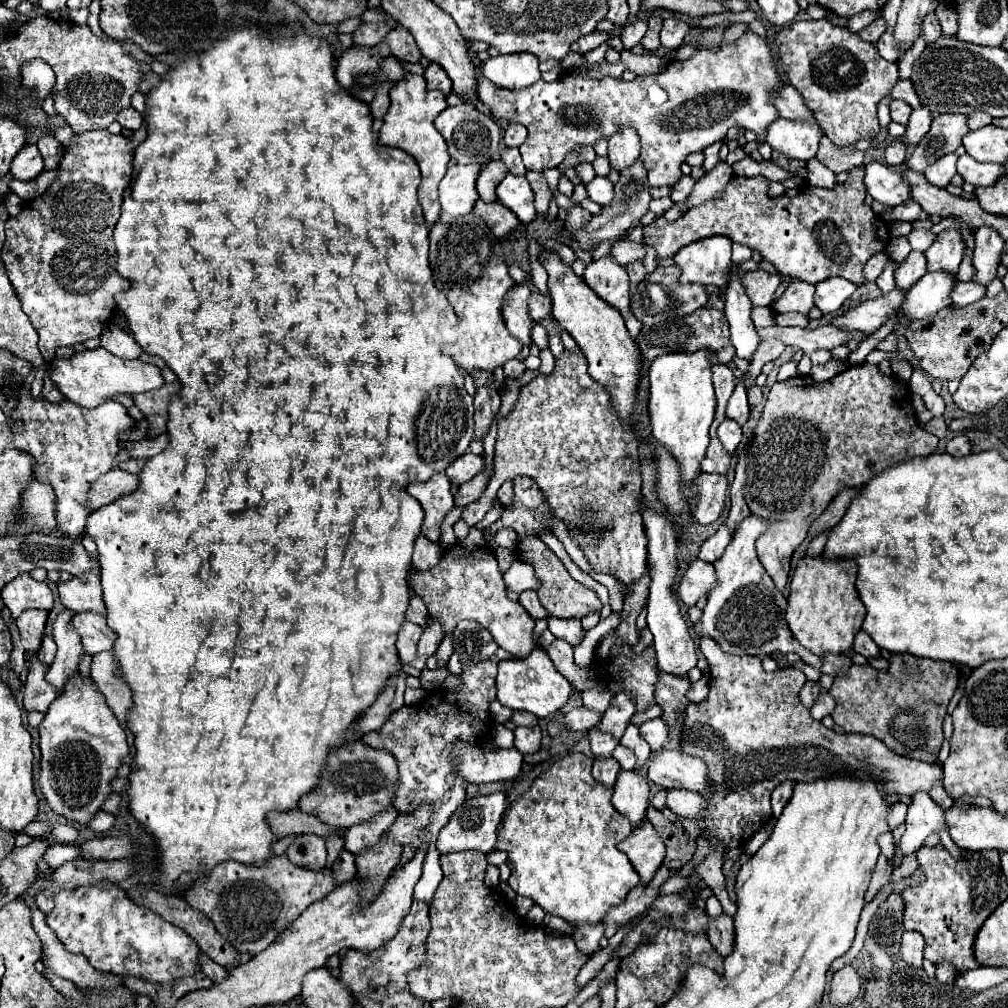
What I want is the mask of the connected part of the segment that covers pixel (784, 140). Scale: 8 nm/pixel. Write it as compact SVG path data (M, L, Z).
M778 118L776 122L770 124L766 142L772 146L772 150L780 152L790 160L808 162L818 152L820 136L822 132L814 124Z

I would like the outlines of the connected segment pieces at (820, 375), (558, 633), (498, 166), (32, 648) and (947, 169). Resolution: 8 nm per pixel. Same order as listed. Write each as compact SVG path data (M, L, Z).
M830 358L830 362L824 364L824 366L812 366L810 376L812 376L814 380L818 380L818 382L824 382L824 380L834 378L834 376L836 376L842 368L846 368L846 366L848 366L846 360L842 360L842 358Z
M550 616L550 618L548 618L548 630L550 630L556 638L562 638L562 640L570 642L572 646L580 644L580 640L582 640L582 636L584 636L582 624L580 624L580 620L576 620L576 618L564 620L564 618L554 618L554 616Z
M492 160L480 170L476 188L478 188L478 194L484 202L496 202L498 200L496 186L504 180L506 174L508 174L508 168L500 160Z
M28 610L16 618L16 626L20 628L22 634L22 646L28 652L38 652L44 638L46 620L48 620L48 612L44 610Z
M948 154L948 156L942 156L940 160L936 160L932 166L928 166L924 170L926 180L938 188L946 188L950 184L952 176L956 174L956 160L958 160L956 154Z

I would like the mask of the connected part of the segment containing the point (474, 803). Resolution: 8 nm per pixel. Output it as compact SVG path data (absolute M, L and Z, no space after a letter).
M494 792L488 796L478 796L470 798L460 808L450 816L448 824L440 830L436 848L440 854L450 854L450 852L464 852L464 850L480 850L484 854L492 852L496 846L496 830L502 820L502 814L506 812L506 794L504 792Z

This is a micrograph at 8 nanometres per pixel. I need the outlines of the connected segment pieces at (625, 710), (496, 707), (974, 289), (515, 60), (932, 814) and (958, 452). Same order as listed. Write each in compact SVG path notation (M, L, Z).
M620 692L620 694L616 694L616 696L612 698L612 702L610 702L608 710L604 712L604 716L602 716L600 724L596 726L596 730L608 732L608 734L612 734L616 740L620 740L634 712L636 712L634 702L632 702L624 692Z
M492 700L492 706L490 706L490 716L492 716L492 720L494 720L494 722L504 724L504 722L512 716L512 710L510 710L510 708L506 708L506 706L502 706L498 700Z
M956 282L950 296L956 306L966 306L966 304L974 304L976 300L984 298L986 288L980 288L980 284L976 282Z
M500 54L482 64L482 74L500 88L526 88L540 80L538 60L528 54Z
M916 792L912 796L910 804L908 804L906 832L900 838L900 844L898 844L898 850L896 850L896 858L890 862L890 866L896 868L898 862L902 860L902 856L906 856L910 852L916 852L930 832L938 832L940 834L942 846L952 854L952 858L956 858L956 860L972 858L970 850L958 848L952 842L952 838L948 836L946 822L944 822L944 810L938 804L934 804L934 800L926 792Z
M964 434L952 438L952 440L948 442L948 446L946 446L946 452L952 454L952 456L968 456L970 450L972 450L970 440L968 440Z

